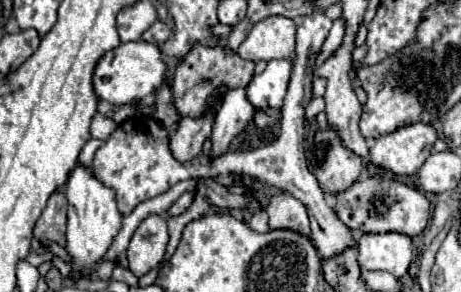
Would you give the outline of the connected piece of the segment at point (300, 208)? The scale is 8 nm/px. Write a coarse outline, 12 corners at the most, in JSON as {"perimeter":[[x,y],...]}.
{"perimeter":[[289,193],[267,207],[271,231],[311,237],[305,205]]}

